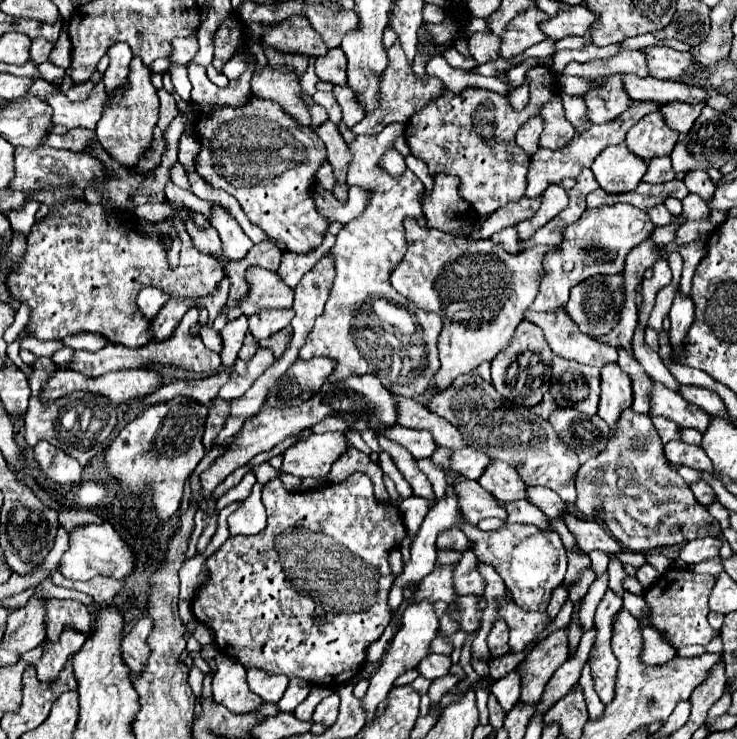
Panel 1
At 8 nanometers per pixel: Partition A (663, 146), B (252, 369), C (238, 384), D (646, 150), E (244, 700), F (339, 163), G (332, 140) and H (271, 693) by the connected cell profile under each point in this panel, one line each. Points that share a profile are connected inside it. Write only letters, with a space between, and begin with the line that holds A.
A D
B C
E
F G
H

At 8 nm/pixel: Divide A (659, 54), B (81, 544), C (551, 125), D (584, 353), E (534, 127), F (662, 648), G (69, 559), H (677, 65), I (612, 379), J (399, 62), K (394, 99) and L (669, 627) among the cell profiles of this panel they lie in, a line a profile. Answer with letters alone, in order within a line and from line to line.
A H
B G
C
D
E
F
I
J K
L

